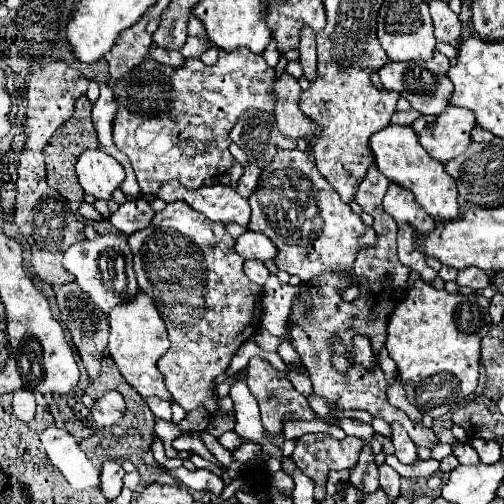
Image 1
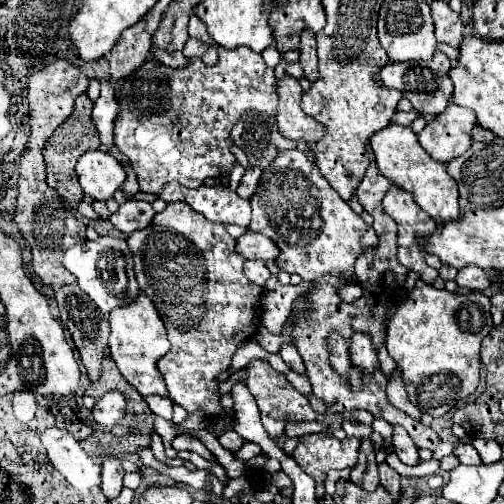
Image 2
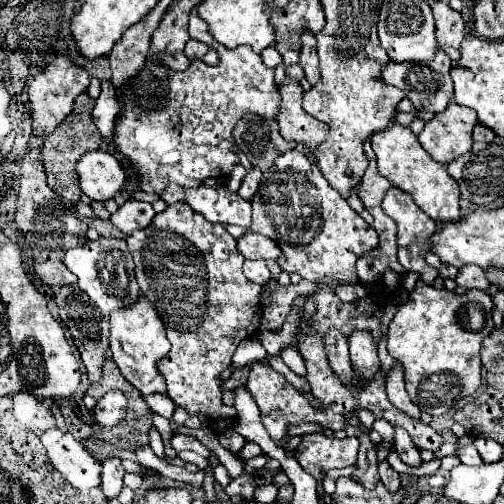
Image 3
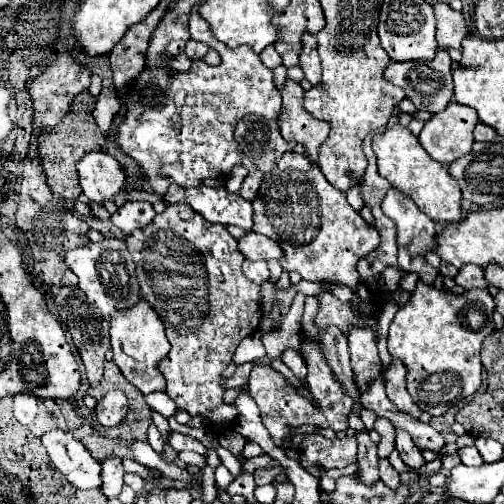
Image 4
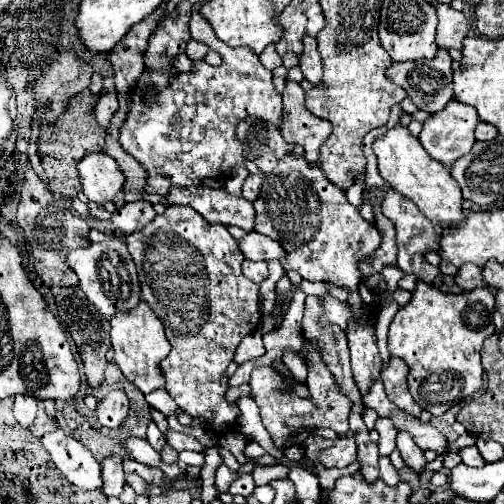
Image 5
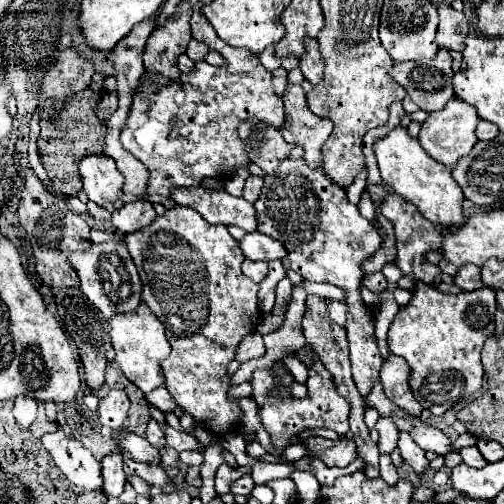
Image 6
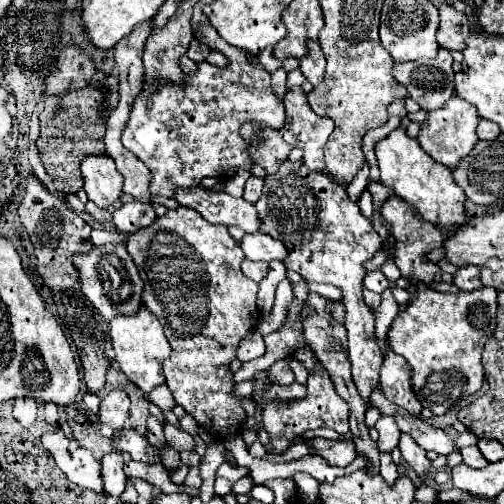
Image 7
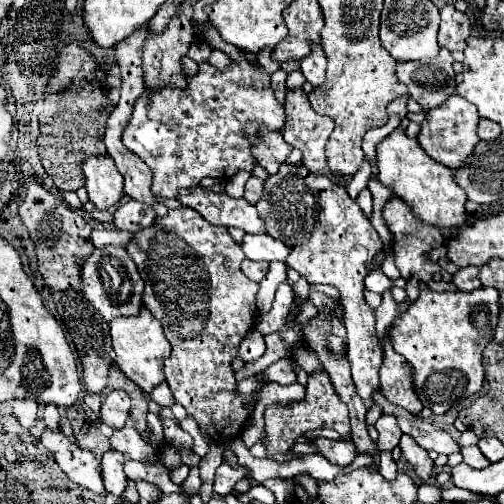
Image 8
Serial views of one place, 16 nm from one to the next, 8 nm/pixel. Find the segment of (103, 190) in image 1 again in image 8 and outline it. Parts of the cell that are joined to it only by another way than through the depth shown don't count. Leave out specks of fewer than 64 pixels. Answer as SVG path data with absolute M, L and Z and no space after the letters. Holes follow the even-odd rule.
M110 156L84 160L82 172L86 176L86 190L90 202L98 210L108 210L122 200L124 178L120 172L116 172L116 164L112 164Z

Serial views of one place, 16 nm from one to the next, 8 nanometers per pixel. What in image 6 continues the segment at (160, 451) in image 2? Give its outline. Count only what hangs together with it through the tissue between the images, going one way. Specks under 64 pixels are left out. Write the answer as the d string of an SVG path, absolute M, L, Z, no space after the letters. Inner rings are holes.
M150 417L148 421L146 439L157 450L162 449L166 445L164 432L161 431L158 423L153 417Z

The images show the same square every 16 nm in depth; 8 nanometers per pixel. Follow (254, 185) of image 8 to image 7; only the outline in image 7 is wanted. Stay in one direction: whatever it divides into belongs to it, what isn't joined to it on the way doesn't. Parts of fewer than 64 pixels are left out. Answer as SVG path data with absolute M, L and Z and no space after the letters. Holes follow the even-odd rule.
M250 176L248 182L246 182L246 188L244 188L244 198L250 202L250 204L256 204L262 196L262 180L256 178L256 176Z

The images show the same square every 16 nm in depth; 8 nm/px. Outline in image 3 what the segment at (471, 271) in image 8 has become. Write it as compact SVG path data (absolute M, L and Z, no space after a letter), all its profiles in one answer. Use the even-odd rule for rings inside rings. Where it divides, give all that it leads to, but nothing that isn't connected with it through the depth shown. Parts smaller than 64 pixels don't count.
M468 264L464 268L460 268L458 276L456 276L456 284L470 290L470 288L480 288L480 290L486 290L490 284L486 280L486 274L480 266L474 266L474 264Z

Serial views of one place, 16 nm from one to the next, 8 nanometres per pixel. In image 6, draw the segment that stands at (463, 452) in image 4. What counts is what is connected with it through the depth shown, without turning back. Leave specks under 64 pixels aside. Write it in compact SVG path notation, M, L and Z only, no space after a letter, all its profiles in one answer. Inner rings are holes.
M476 446L462 448L462 450L460 450L460 454L462 454L462 462L464 462L464 464L468 464L468 466L482 468L484 464L488 464L488 462L484 460L484 456L480 456L480 450L478 450Z

